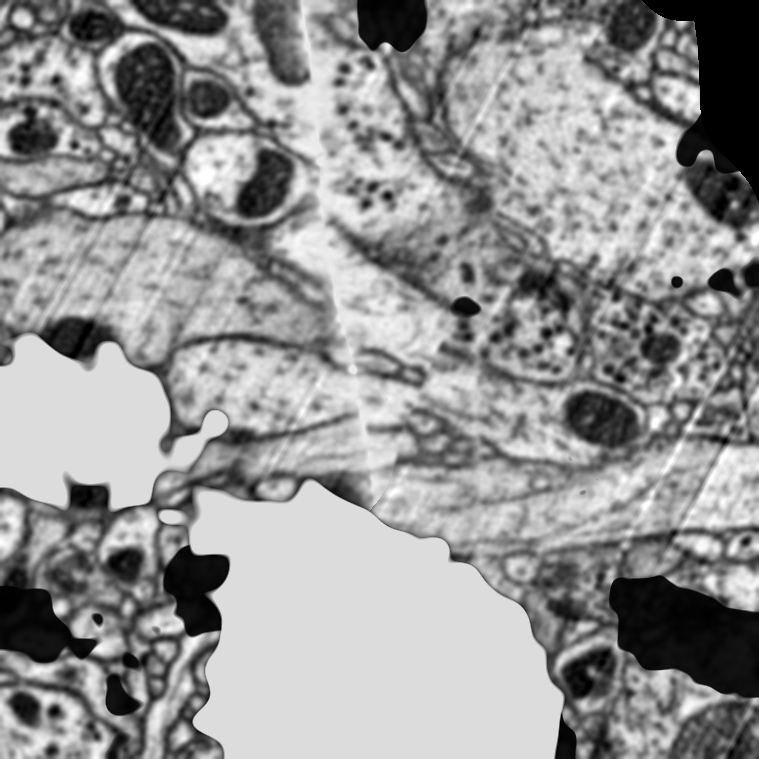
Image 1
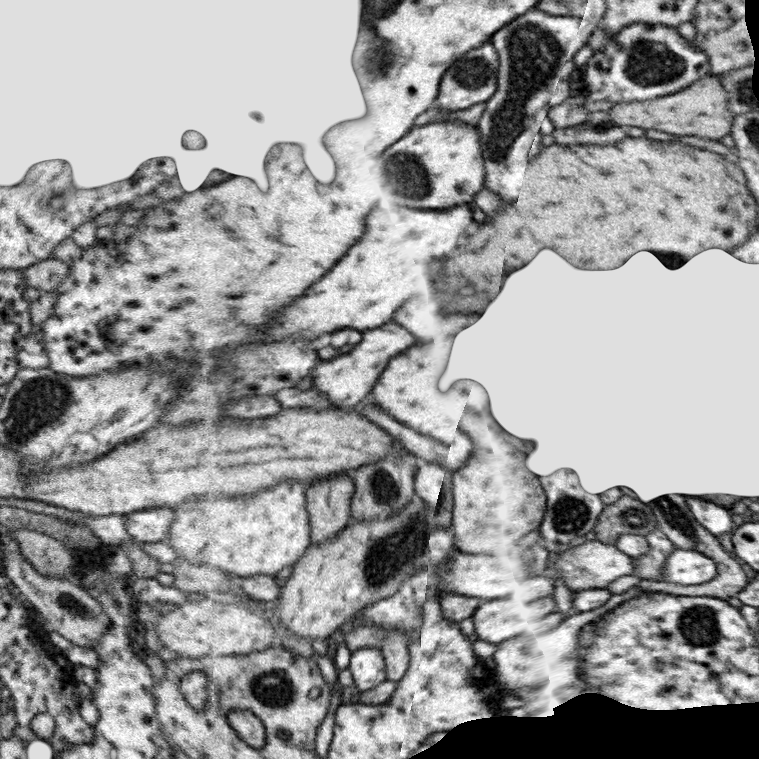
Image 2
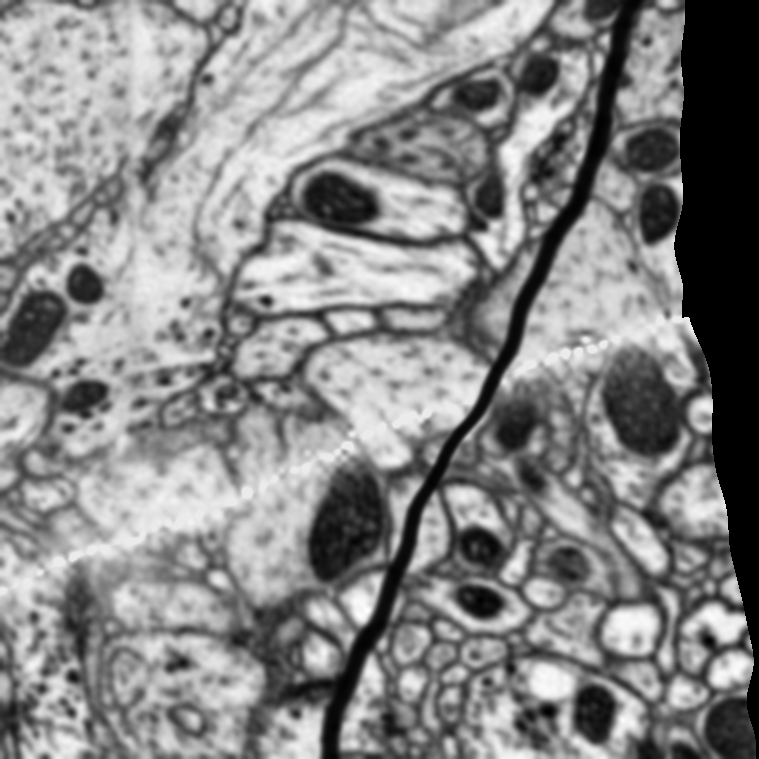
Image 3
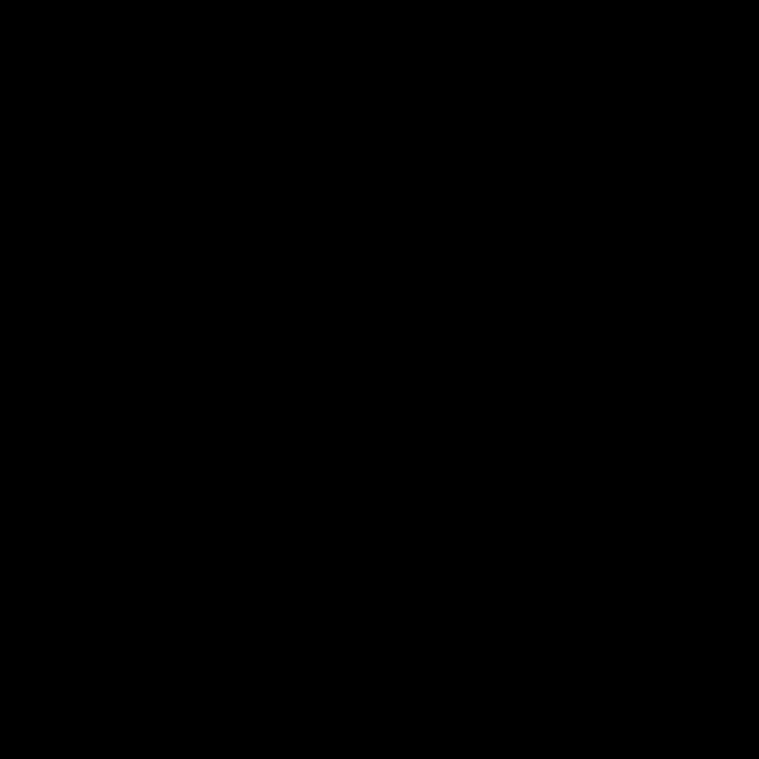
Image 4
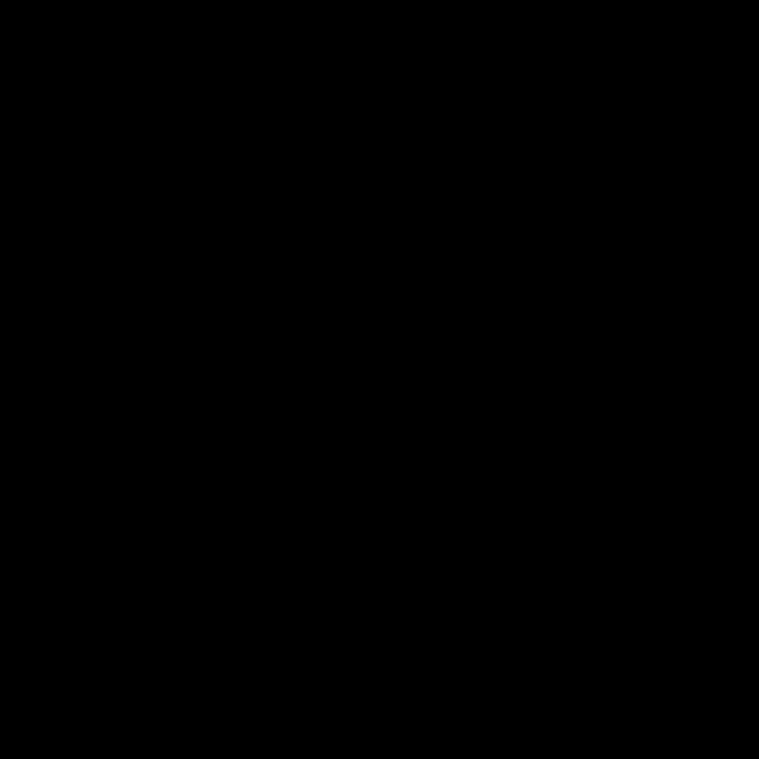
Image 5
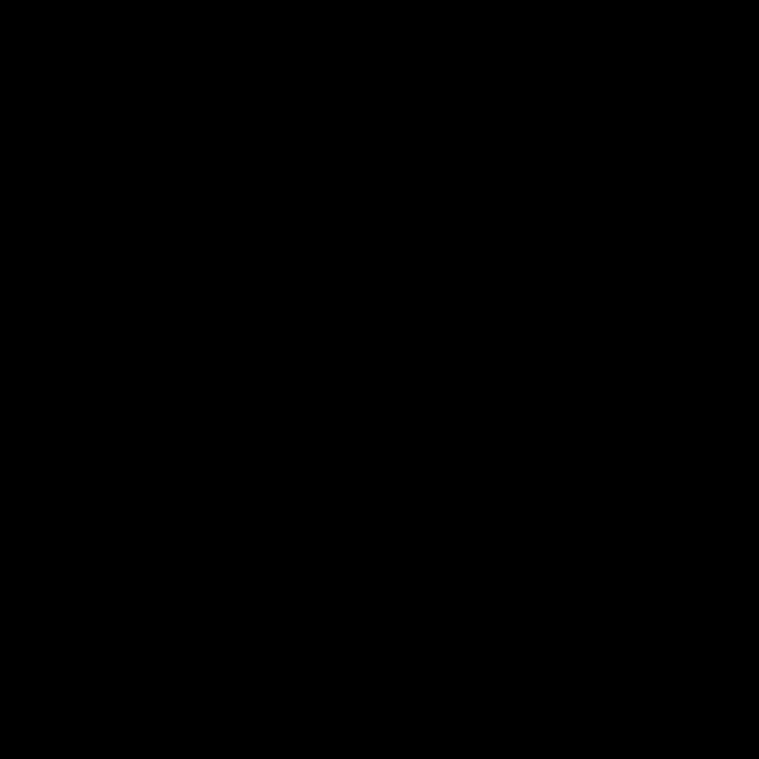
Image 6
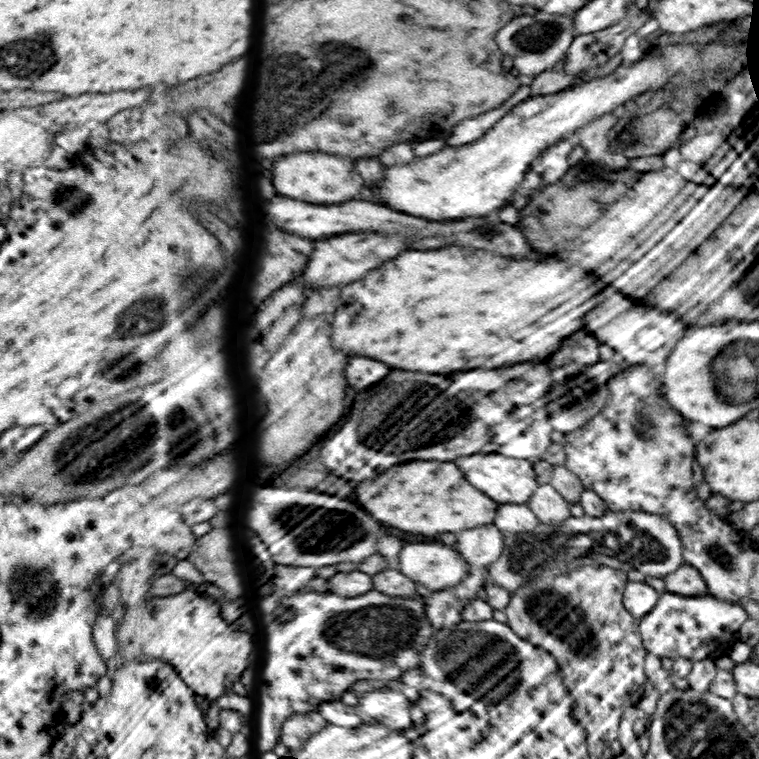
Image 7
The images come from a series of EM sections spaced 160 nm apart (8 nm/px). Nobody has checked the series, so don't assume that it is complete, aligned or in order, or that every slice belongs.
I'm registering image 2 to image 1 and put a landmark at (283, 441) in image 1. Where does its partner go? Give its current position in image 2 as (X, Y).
(427, 444)

